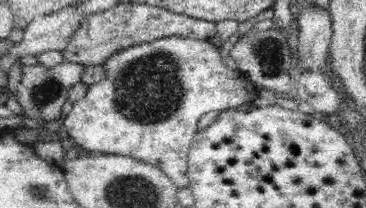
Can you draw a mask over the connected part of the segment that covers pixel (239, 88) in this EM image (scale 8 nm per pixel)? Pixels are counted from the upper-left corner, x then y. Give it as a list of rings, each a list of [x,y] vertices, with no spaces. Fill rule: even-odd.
[[[172,36],[164,39],[151,40],[150,42],[144,42],[144,44],[130,46],[130,48],[125,48],[124,50],[110,54],[110,56],[108,56],[108,58],[106,58],[106,60],[100,65],[104,70],[104,77],[100,81],[86,86],[86,94],[79,99],[77,103],[72,105],[67,118],[63,122],[63,131],[69,133],[74,144],[78,144],[83,150],[88,150],[92,154],[104,153],[122,155],[151,164],[158,163],[160,157],[163,157],[163,160],[165,161],[164,171],[177,188],[188,186],[188,155],[190,145],[193,142],[193,136],[196,134],[196,124],[198,124],[198,120],[200,120],[204,114],[208,114],[208,112],[237,108],[246,103],[252,105],[258,92],[258,88],[254,86],[252,81],[248,80],[248,77],[242,71],[239,71],[238,69],[228,69],[220,54],[220,46],[215,46],[210,40],[198,40],[194,39],[194,37]]]

